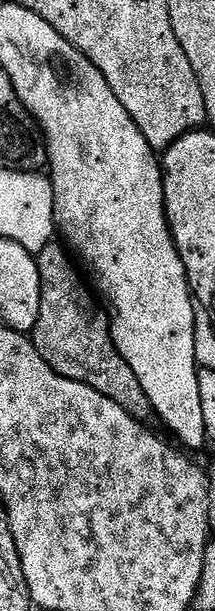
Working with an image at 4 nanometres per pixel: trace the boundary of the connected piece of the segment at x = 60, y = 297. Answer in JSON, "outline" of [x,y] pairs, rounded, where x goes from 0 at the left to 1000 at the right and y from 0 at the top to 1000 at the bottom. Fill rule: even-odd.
{"outline":[[[237,398],[195,414],[167,416],[163,426],[191,452],[191,501],[172,537],[144,547],[149,570],[274,614],[460,640],[591,671],[614,682],[670,684],[670,676],[684,676],[674,648],[637,635],[614,607],[586,604],[581,592],[544,583],[493,527],[474,520],[465,525],[447,509],[414,501],[321,435],[326,416],[279,399]]]}

